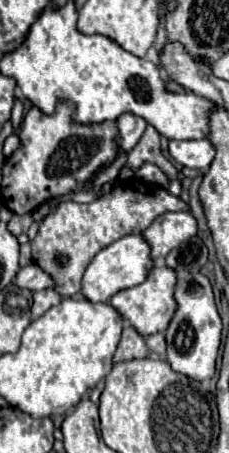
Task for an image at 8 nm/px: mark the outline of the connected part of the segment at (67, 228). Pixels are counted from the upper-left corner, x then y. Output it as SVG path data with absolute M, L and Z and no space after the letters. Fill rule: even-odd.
M127 179L113 185L113 189L91 203L61 203L51 215L47 215L37 231L37 237L31 241L33 263L45 269L53 277L53 289L65 299L73 297L81 289L81 275L89 261L113 241L143 233L159 215L167 211L189 211L189 205L179 197L171 195L167 189L149 185L139 179Z

